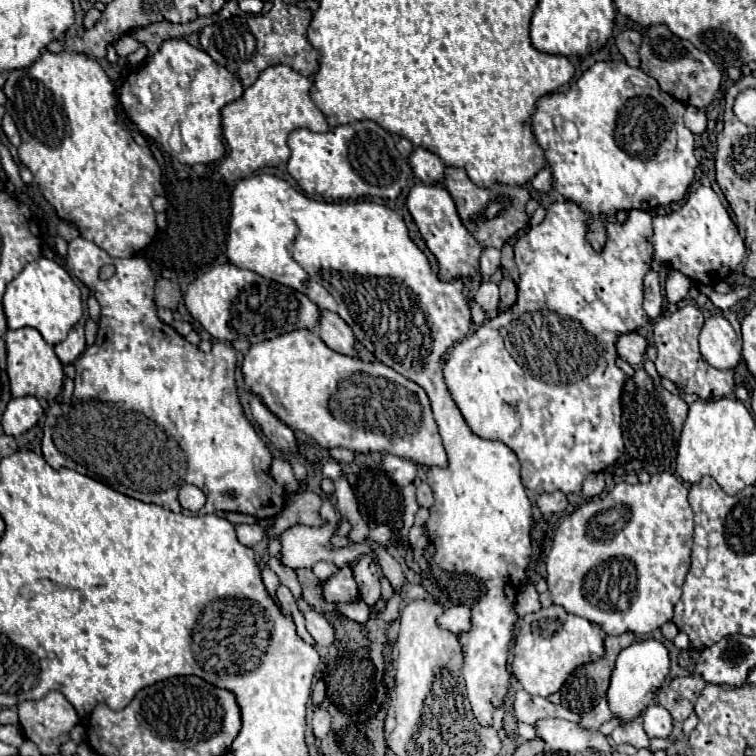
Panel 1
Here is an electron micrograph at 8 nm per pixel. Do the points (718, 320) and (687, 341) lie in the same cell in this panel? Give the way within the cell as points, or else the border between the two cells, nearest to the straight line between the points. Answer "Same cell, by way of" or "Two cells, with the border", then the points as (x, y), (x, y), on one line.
Two cells, with the border (707, 315), (699, 333), (699, 351), (703, 359), (709, 365), (715, 367), (715, 369), (734, 370)

